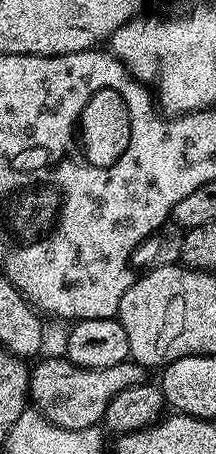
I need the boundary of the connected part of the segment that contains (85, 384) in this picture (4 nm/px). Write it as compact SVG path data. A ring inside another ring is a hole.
M58 356L36 361L37 366L35 364L29 373L29 399L32 407L43 413L52 424L67 430L98 427L104 421L107 406L115 394L136 384L144 384L147 380L146 369L132 359L115 366L81 368Z

